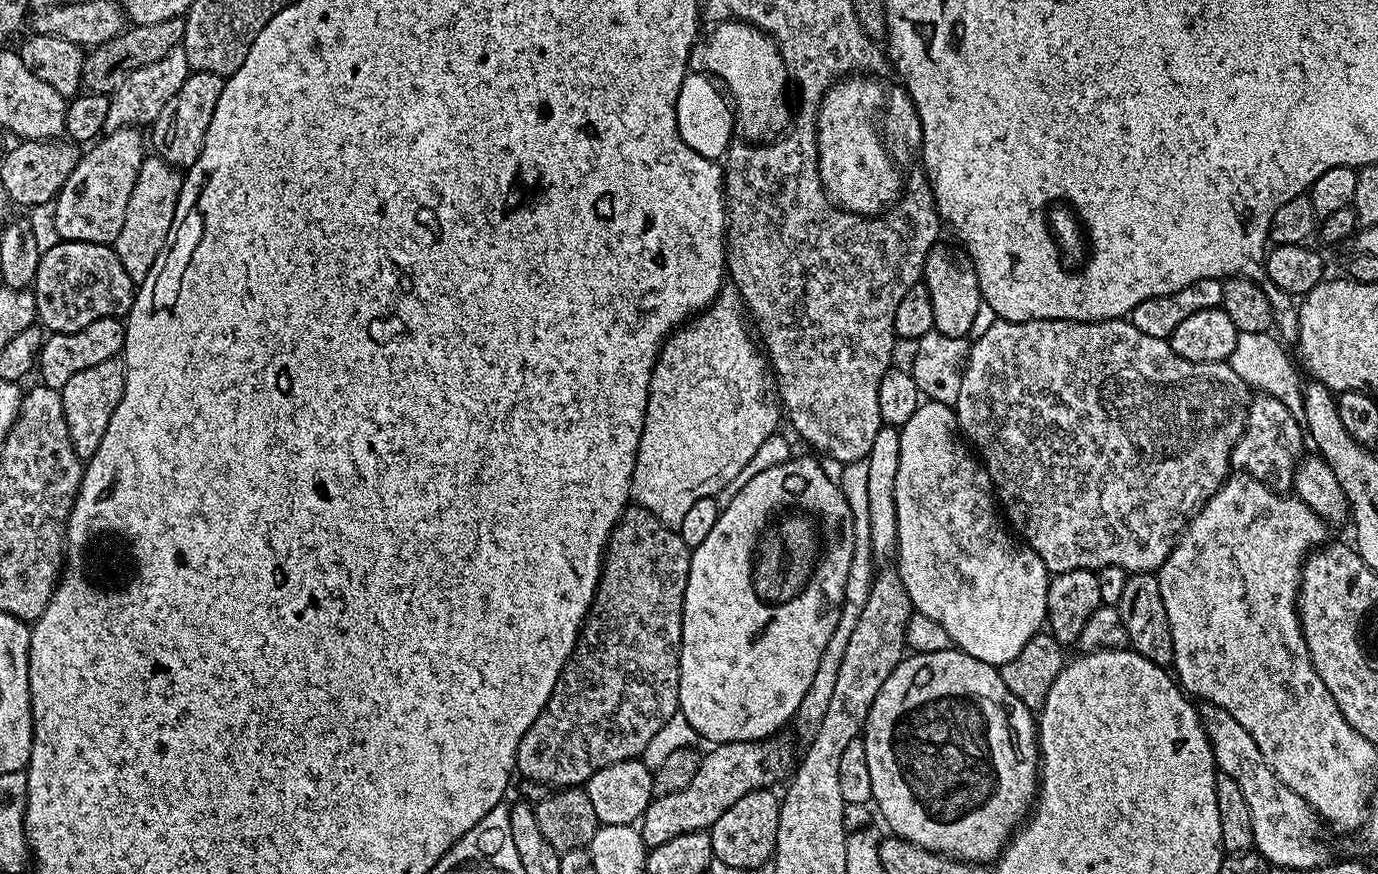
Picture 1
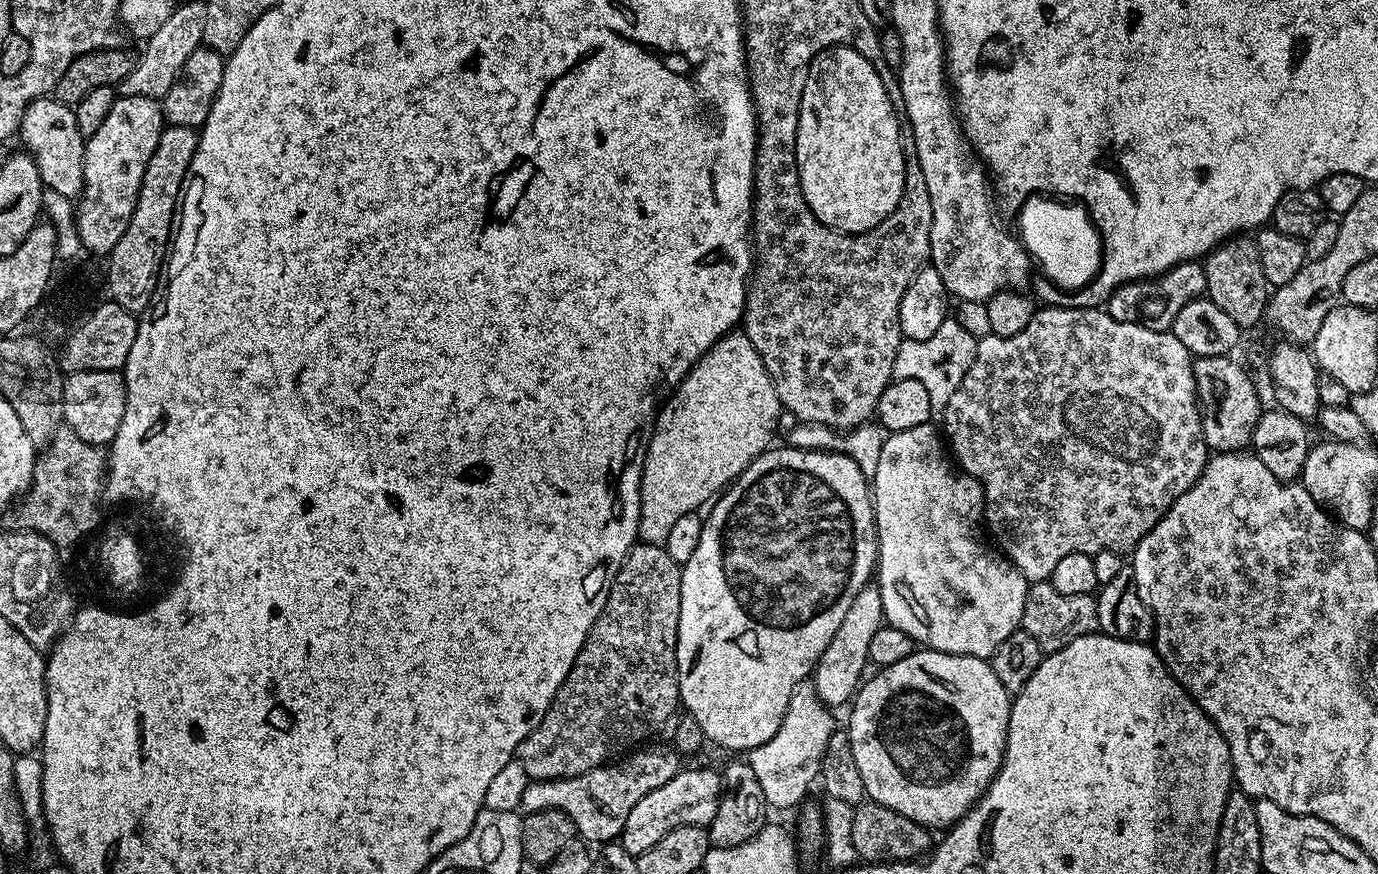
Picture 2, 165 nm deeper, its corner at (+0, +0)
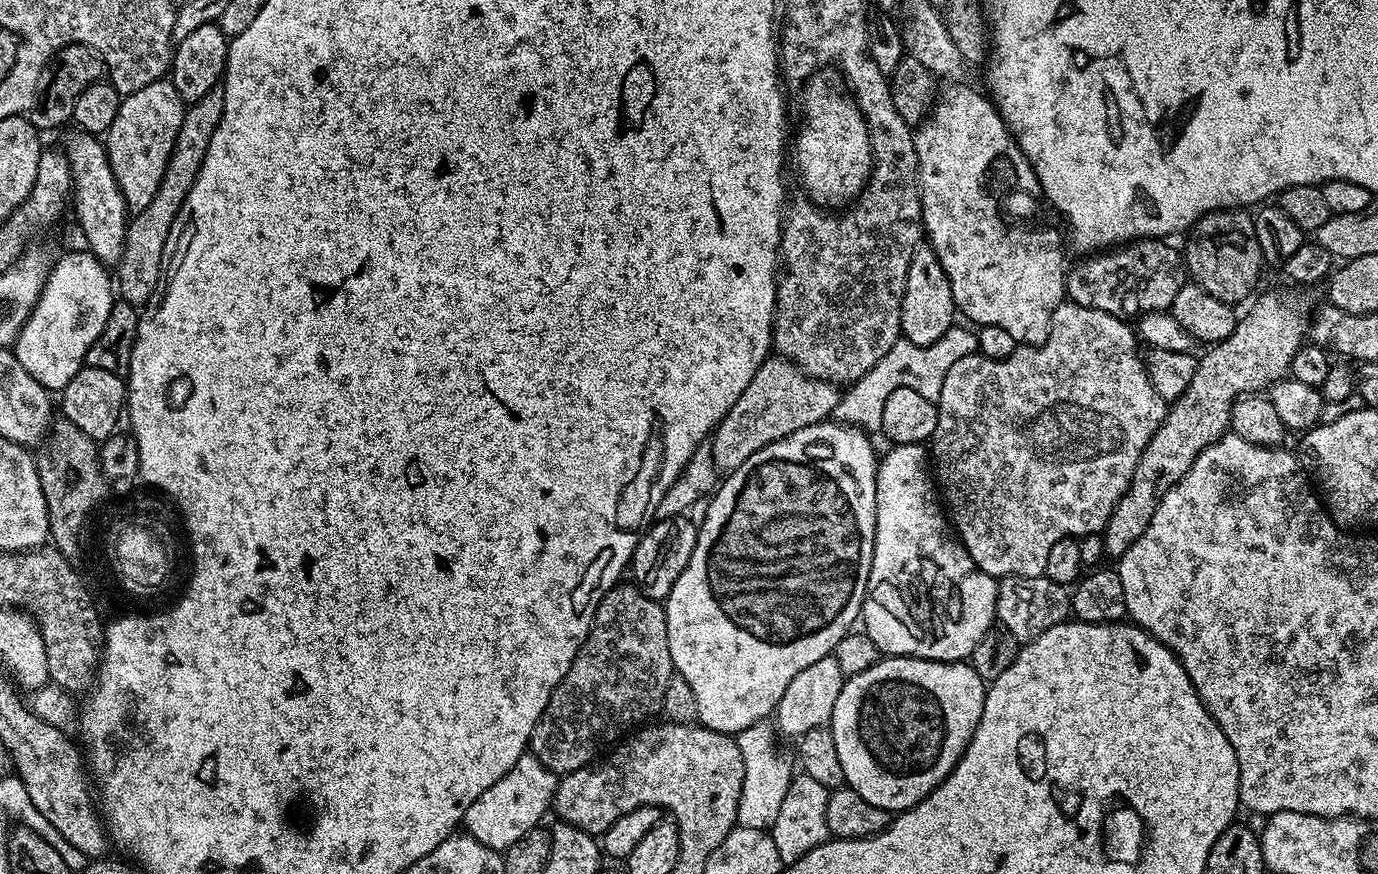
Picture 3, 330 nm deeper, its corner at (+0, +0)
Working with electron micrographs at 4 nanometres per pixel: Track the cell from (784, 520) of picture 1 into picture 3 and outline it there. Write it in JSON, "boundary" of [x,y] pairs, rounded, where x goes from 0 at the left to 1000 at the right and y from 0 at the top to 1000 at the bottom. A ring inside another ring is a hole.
{"boundary":[[[607,483],[585,487],[544,519],[544,524],[541,524],[538,533],[528,541],[522,557],[516,564],[511,596],[507,600],[504,634],[501,634],[498,652],[492,657],[492,666],[489,666],[484,686],[481,688],[488,763],[496,778],[501,780],[501,789],[504,789],[504,799],[507,802],[507,824],[510,832],[519,838],[536,840],[544,831],[557,825],[562,816],[567,794],[570,794],[570,785],[576,780],[576,771],[582,771],[585,762],[591,762],[591,757],[604,749],[608,735],[611,735],[615,723],[619,722],[620,714],[618,713],[625,708],[636,610],[637,517],[633,514],[629,502],[632,503],[624,491]]]}

